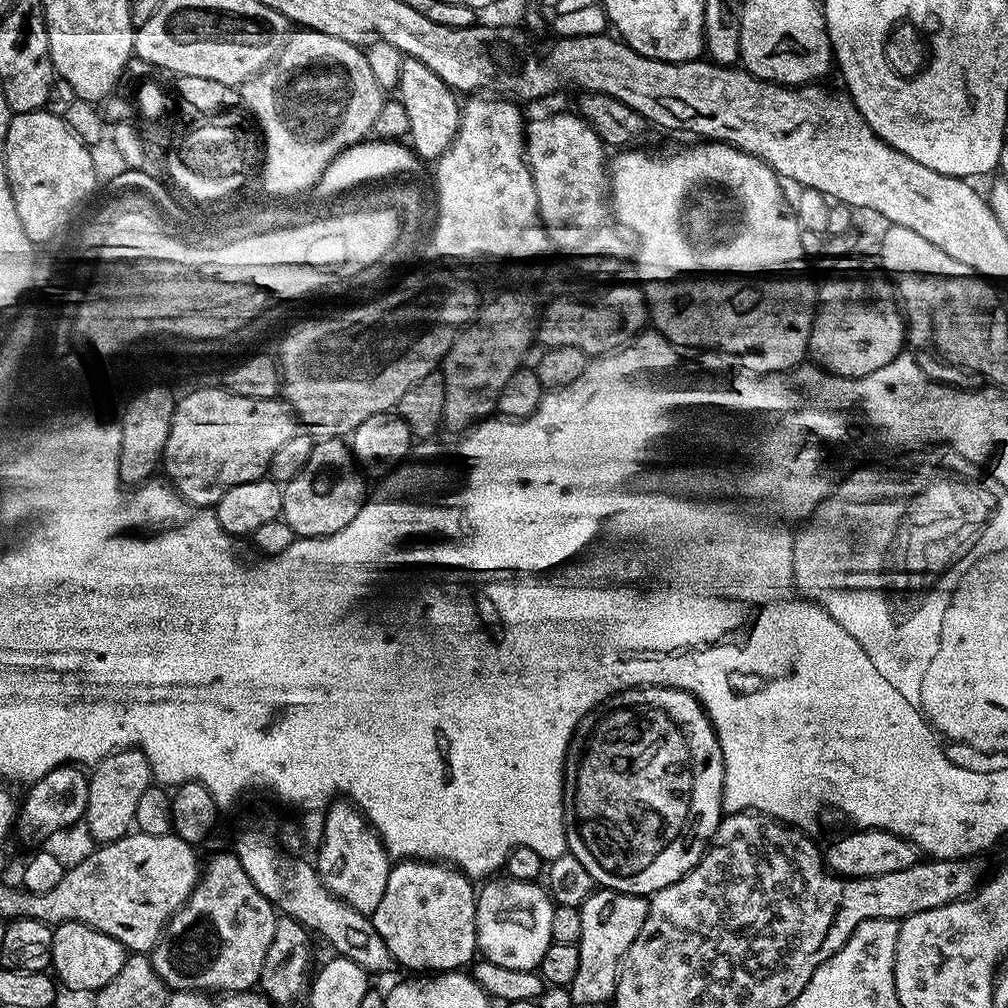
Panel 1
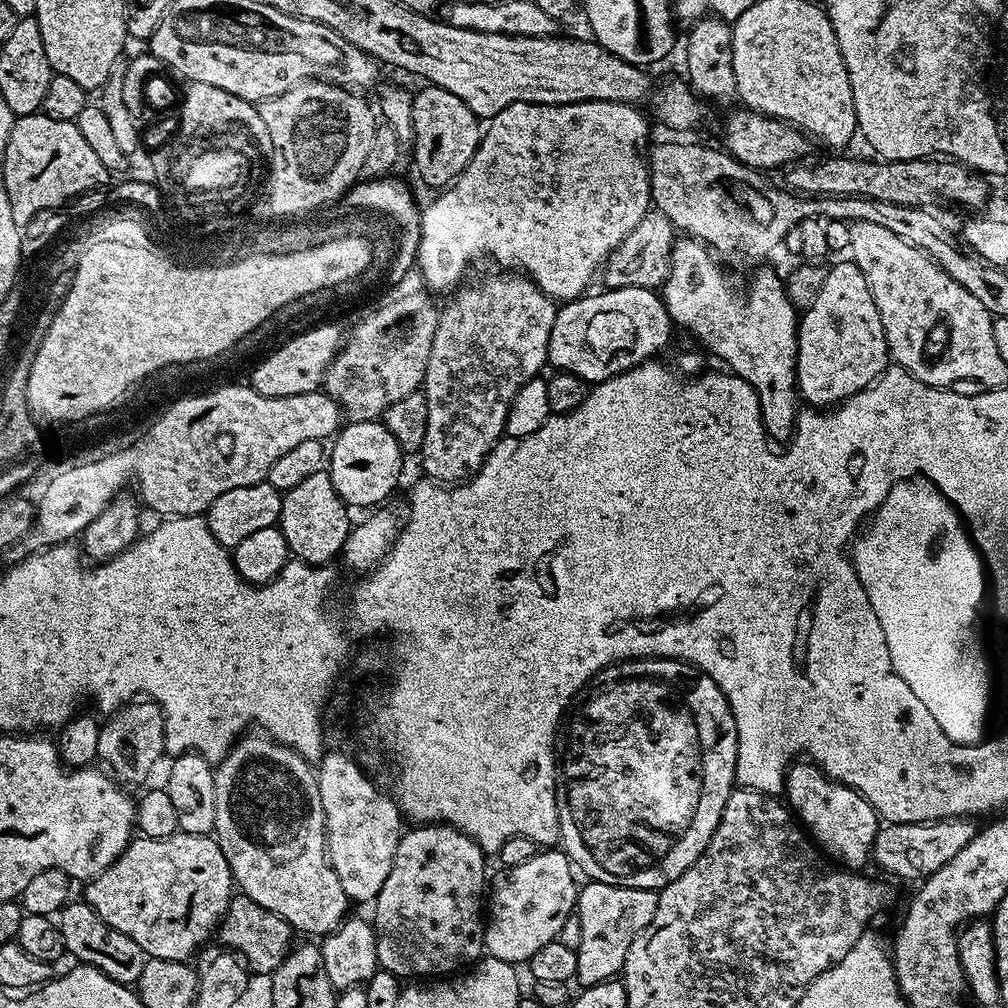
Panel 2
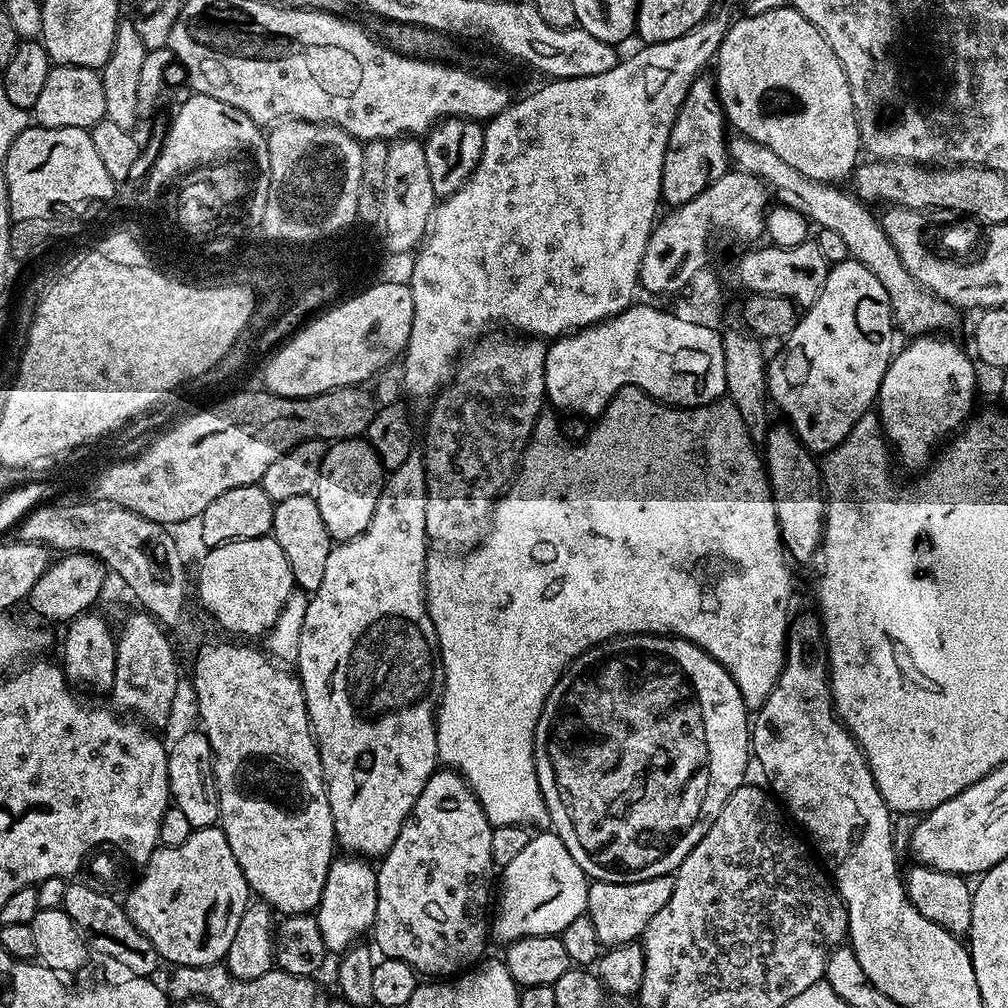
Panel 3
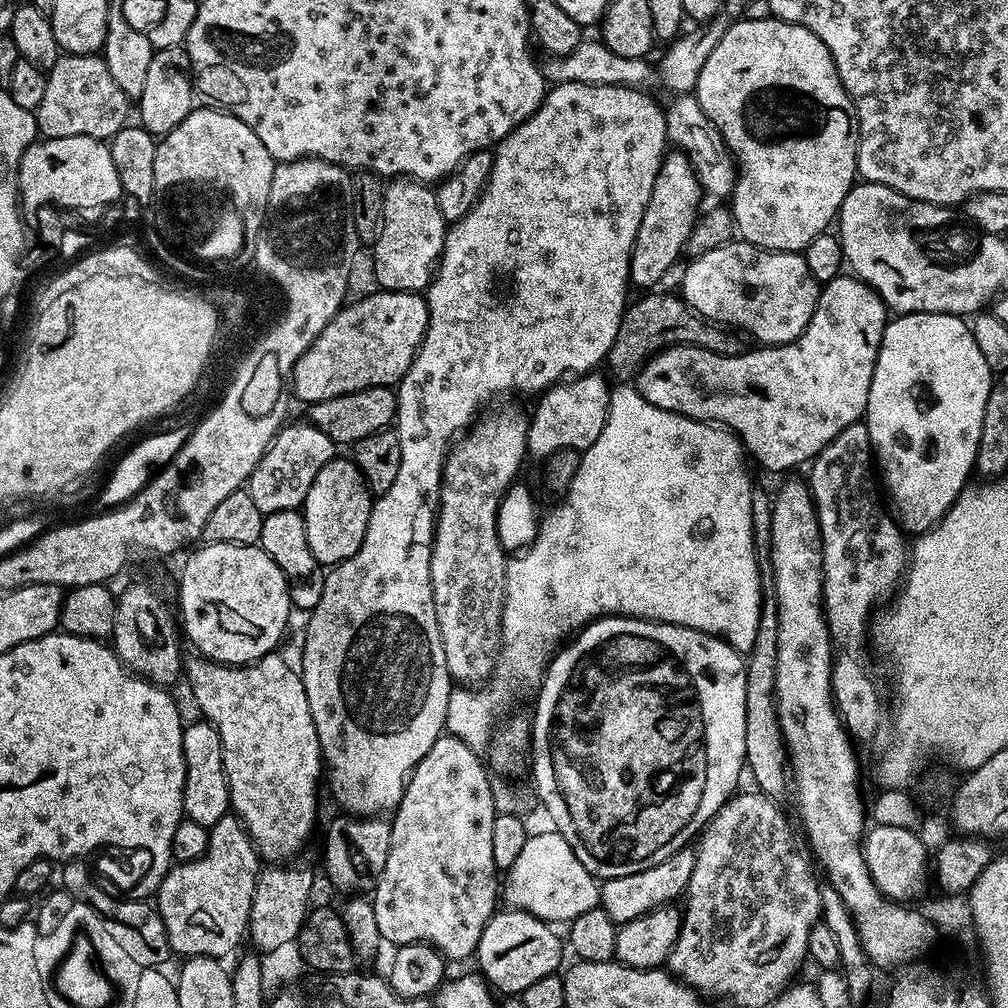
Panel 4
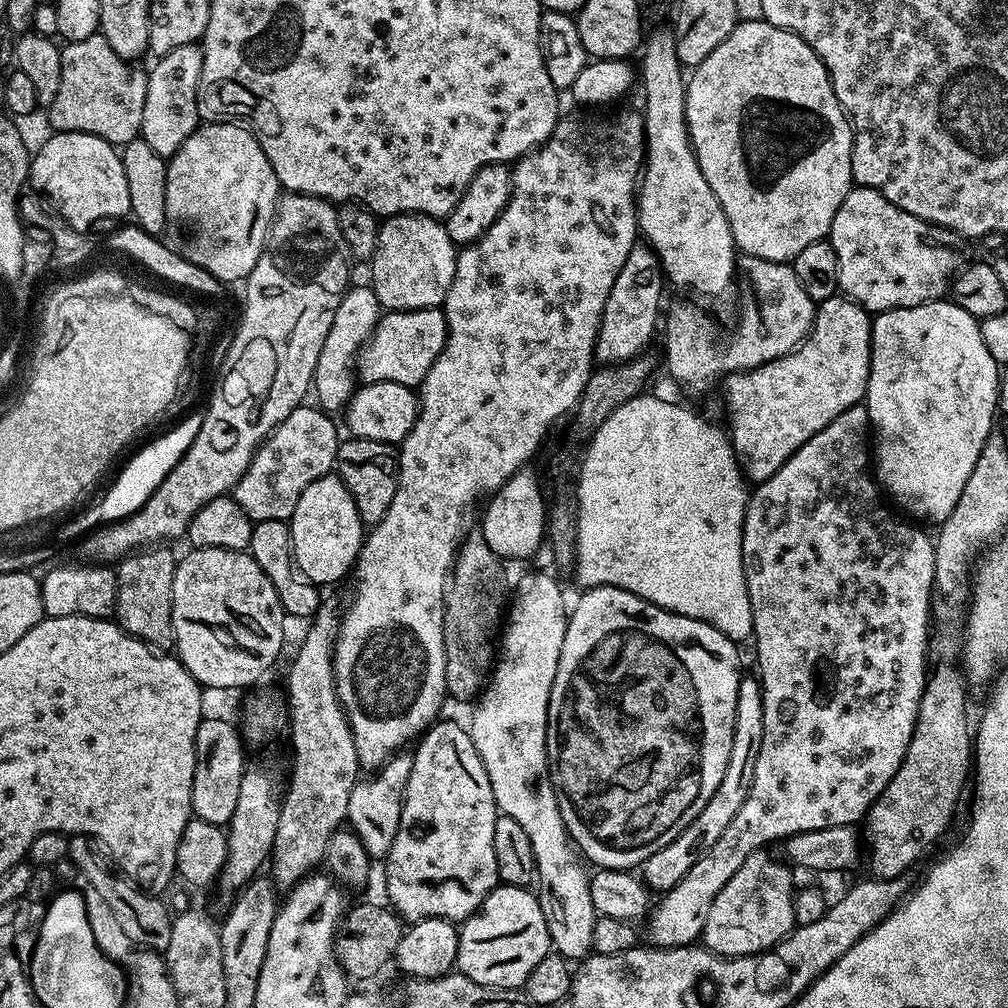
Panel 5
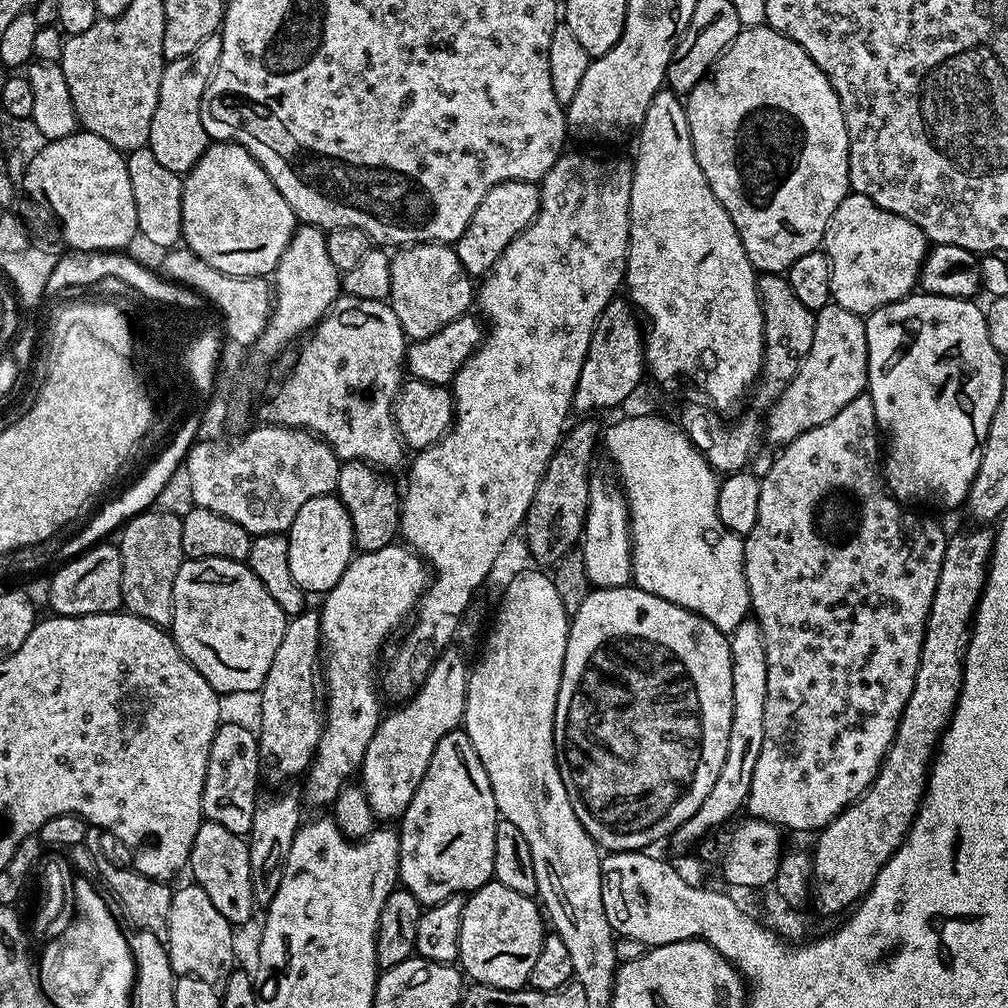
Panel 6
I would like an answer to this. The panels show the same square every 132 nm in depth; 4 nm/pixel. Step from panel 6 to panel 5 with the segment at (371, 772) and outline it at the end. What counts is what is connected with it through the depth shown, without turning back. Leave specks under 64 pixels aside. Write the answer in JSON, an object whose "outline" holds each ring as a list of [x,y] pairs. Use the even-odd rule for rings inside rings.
{"outline":[[[401,750],[371,774],[357,779],[354,790],[350,790],[347,827],[358,834],[358,838],[362,838],[362,846],[366,846],[368,855],[373,858],[387,857],[394,834],[398,834],[398,822],[402,818],[402,802],[406,794],[406,782],[410,782],[411,769],[411,755]]]}

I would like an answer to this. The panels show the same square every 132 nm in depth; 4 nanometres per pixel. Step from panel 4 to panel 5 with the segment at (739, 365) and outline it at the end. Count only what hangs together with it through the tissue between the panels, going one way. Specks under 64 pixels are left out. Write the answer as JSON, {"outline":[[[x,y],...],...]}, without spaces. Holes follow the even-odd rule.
{"outline":[[[843,294],[831,296],[816,309],[816,321],[808,339],[787,356],[772,360],[749,372],[734,372],[724,384],[724,408],[728,411],[727,431],[736,455],[742,461],[742,471],[749,481],[768,480],[789,460],[807,440],[814,438],[840,412],[861,403],[868,390],[868,371],[872,365],[872,321],[868,309]]]}

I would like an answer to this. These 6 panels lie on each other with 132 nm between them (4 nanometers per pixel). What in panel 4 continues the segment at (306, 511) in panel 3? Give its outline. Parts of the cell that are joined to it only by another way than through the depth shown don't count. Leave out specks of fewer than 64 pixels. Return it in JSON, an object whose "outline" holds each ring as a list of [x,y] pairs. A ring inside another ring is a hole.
{"outline":[[[291,508],[267,513],[262,522],[262,534],[258,543],[285,575],[291,607],[296,610],[301,608],[304,614],[311,613],[312,608],[318,606],[318,598],[322,598],[326,572],[314,558],[310,550],[310,542],[306,542],[306,522],[303,511]]]}

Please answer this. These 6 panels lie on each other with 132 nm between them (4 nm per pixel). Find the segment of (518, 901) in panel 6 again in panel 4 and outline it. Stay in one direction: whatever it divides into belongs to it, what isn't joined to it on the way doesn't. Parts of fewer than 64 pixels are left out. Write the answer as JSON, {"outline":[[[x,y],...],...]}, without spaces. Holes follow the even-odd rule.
{"outline":[[[516,908],[493,912],[482,930],[474,957],[475,963],[480,963],[479,971],[485,981],[497,993],[519,994],[526,990],[526,986],[538,982],[538,978],[546,978],[546,974],[556,972],[560,964],[562,940],[551,930],[545,921]]]}

